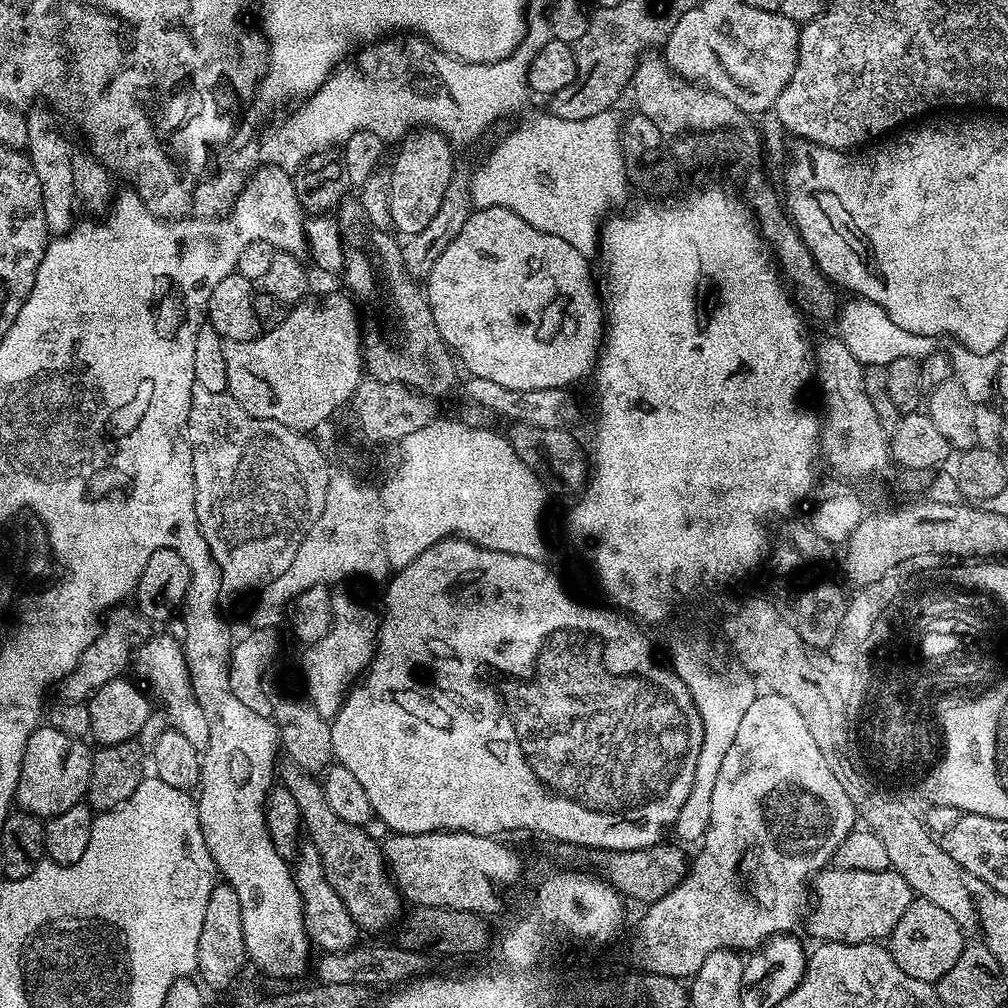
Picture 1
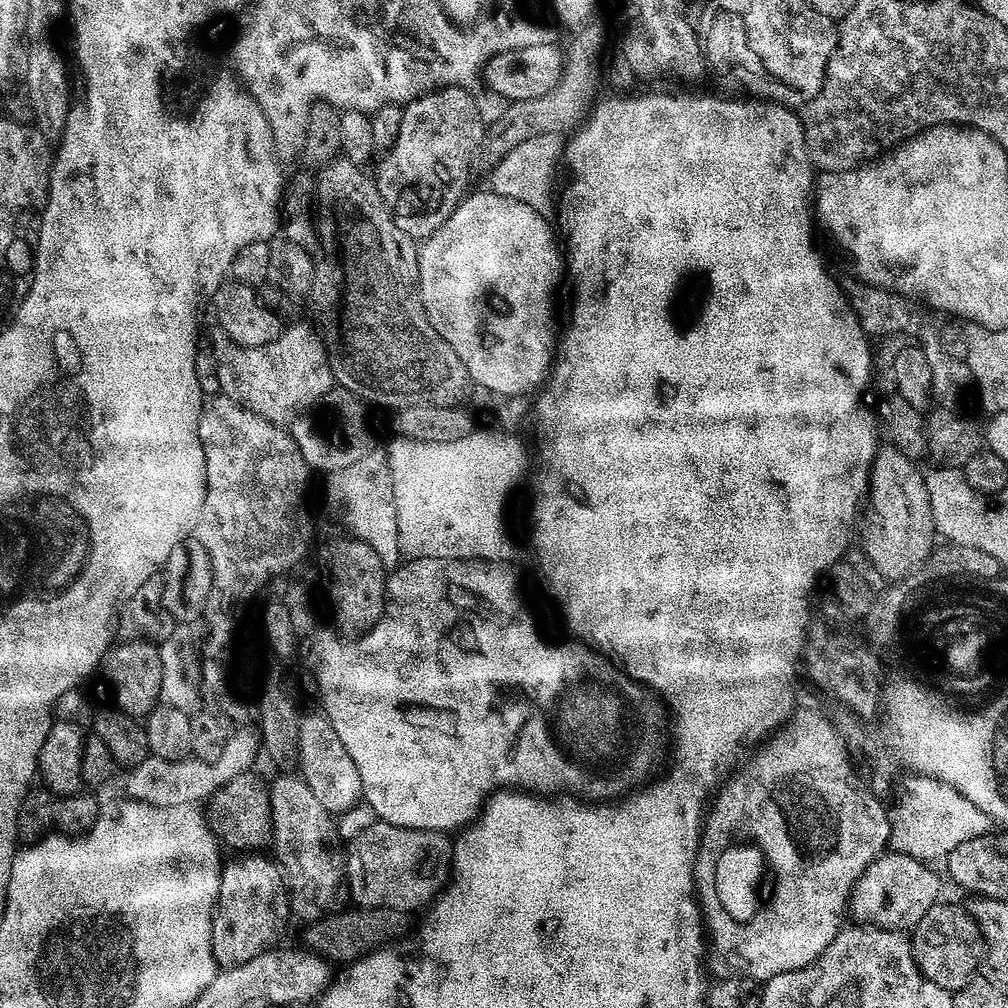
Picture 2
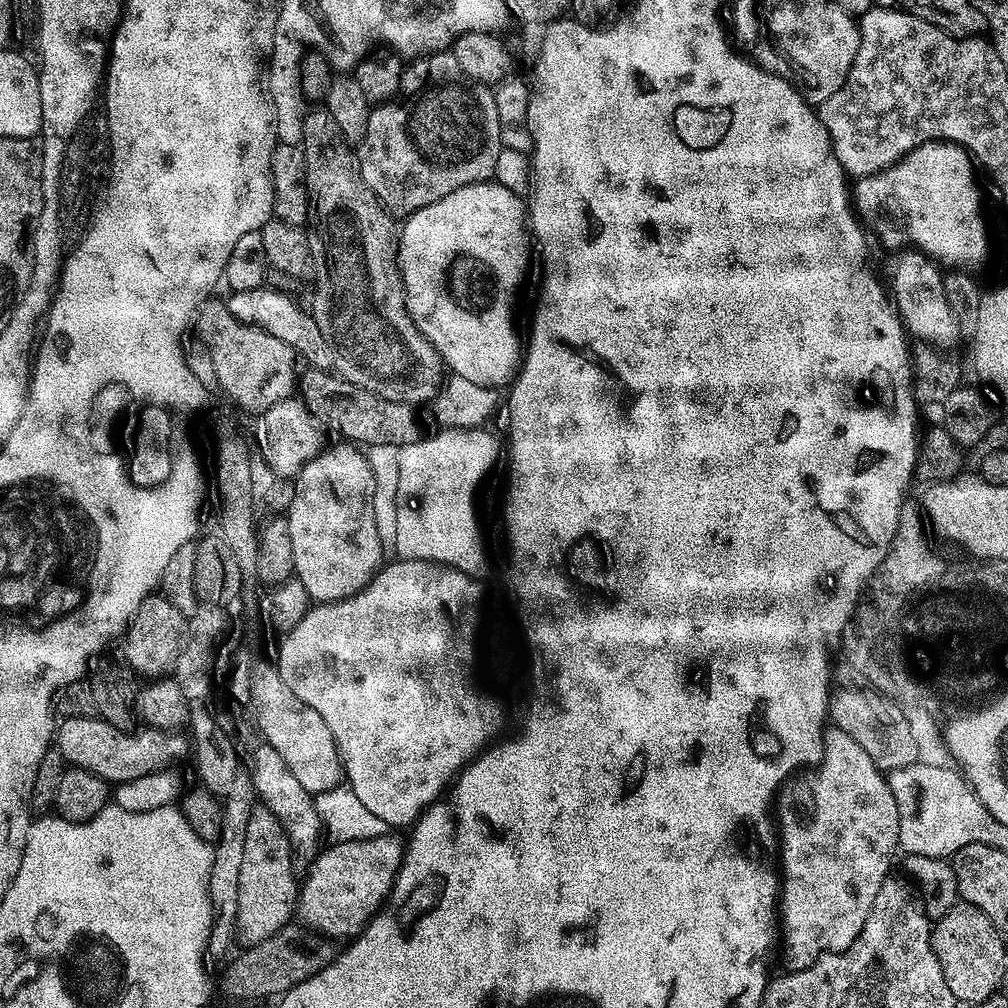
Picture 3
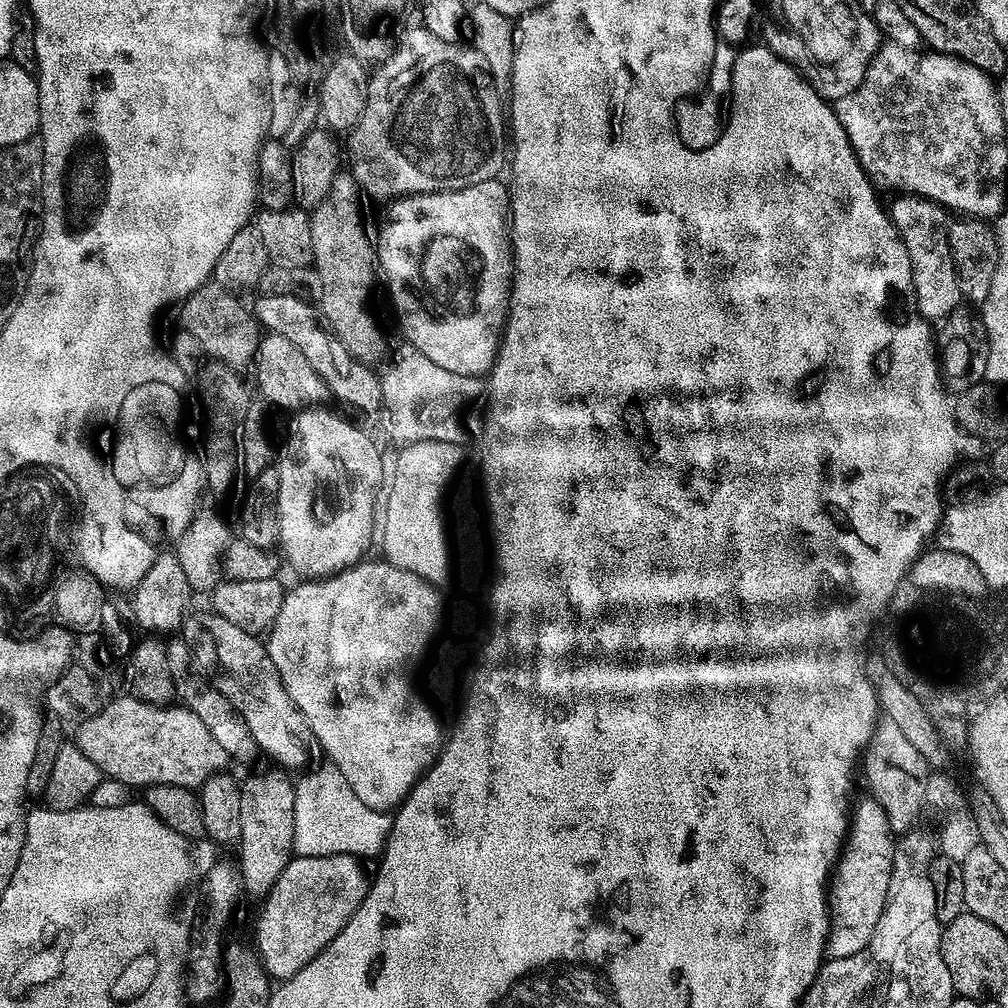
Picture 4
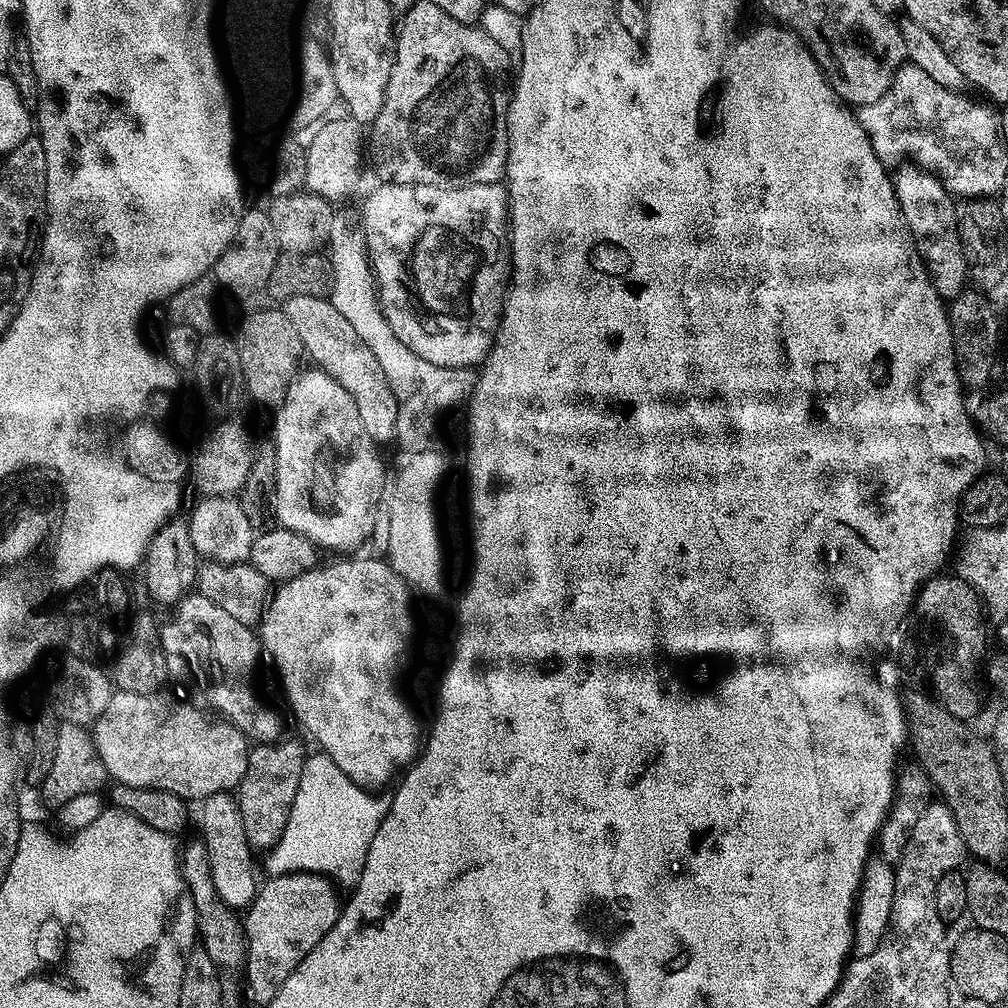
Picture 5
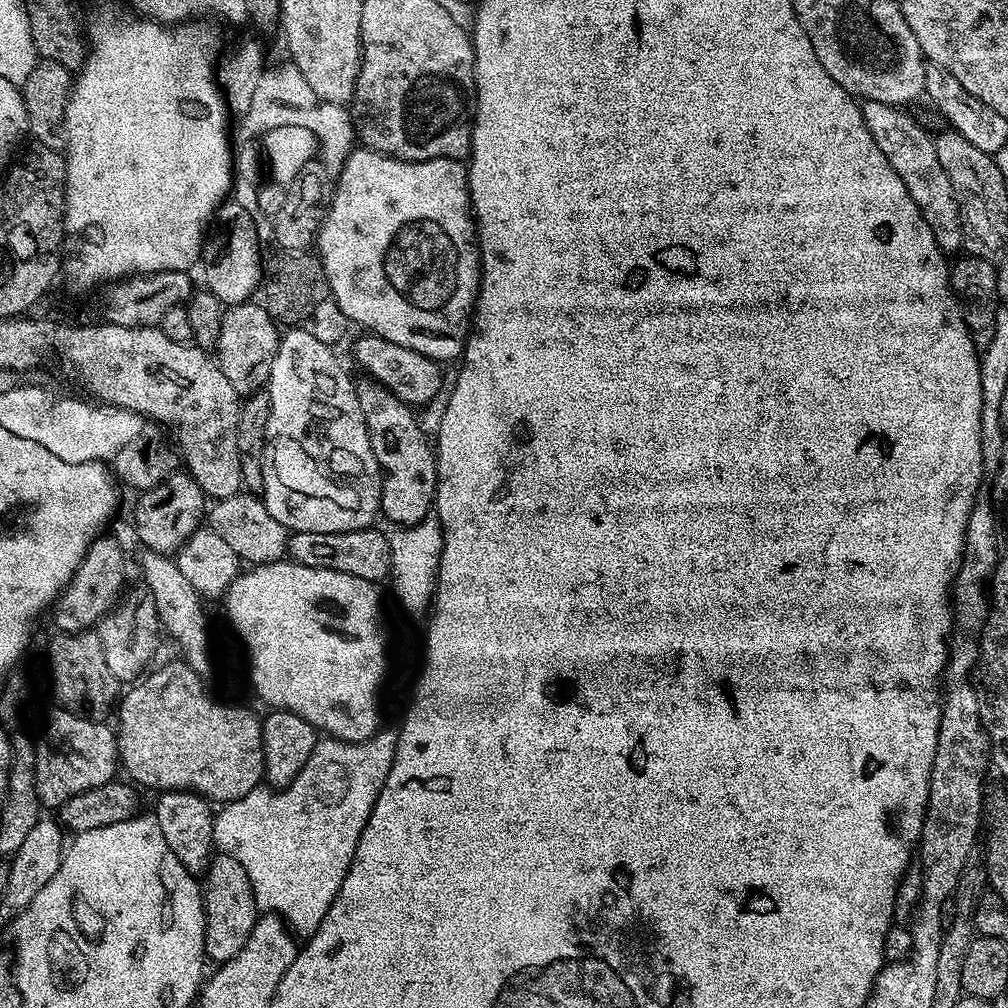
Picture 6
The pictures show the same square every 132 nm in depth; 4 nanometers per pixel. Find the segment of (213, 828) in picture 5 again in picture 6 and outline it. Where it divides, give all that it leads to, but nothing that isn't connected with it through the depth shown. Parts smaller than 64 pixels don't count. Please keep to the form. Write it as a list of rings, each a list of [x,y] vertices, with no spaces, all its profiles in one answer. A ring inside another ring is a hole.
[[[223,854],[217,855],[206,869],[206,877],[207,876],[208,884],[206,880],[206,887],[203,889],[205,923],[204,954],[209,961],[216,960],[215,963],[221,965],[228,960],[232,960],[238,954],[238,950],[242,950],[242,946],[246,946],[246,938],[250,938],[250,930],[254,930],[254,926],[258,919],[256,895],[252,889],[250,874],[246,874],[242,862],[238,862],[232,856]]]

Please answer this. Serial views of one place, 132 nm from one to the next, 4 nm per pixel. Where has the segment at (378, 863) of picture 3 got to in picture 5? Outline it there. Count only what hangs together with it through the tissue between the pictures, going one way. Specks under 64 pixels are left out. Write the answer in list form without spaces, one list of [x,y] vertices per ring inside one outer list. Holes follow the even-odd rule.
[[[319,875],[275,876],[265,881],[257,887],[256,896],[242,916],[246,941],[242,965],[244,996],[250,1003],[260,1006],[270,1003],[282,982],[294,974],[298,962],[326,938],[330,926],[340,917],[342,907],[341,901],[336,901],[333,885]]]

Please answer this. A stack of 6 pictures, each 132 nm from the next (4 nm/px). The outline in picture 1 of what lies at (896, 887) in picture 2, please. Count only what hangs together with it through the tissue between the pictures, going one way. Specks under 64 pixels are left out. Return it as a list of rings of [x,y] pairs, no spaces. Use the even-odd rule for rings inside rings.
[[[827,868],[813,877],[812,894],[812,909],[806,918],[809,932],[817,941],[843,944],[871,943],[890,936],[914,899],[908,883],[890,868],[876,872]]]

